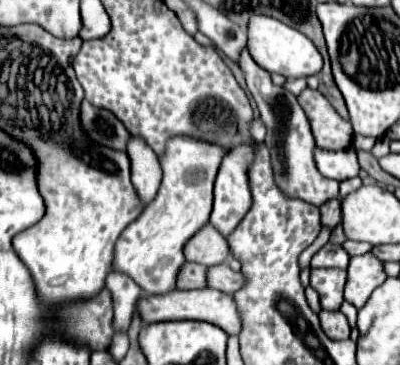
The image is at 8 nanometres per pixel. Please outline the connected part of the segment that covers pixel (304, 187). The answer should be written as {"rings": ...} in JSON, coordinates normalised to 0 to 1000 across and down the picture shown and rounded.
{"rings":[[[618,129],[603,140],[598,184],[613,205],[618,238],[633,260],[633,271],[643,277],[653,326],[668,348],[663,397],[678,414],[678,441],[683,441],[683,468],[688,468],[693,507],[713,529],[723,529],[733,540],[748,540],[748,545],[758,545],[778,562],[793,562],[793,567],[803,567],[818,545],[848,540],[848,496],[808,485],[788,458],[788,441],[783,441],[788,386],[783,386],[778,342],[773,342],[773,326],[763,321],[763,304],[753,299],[748,277],[743,277],[743,266],[733,255],[723,255],[718,244],[683,233],[678,205],[633,167]]]}

